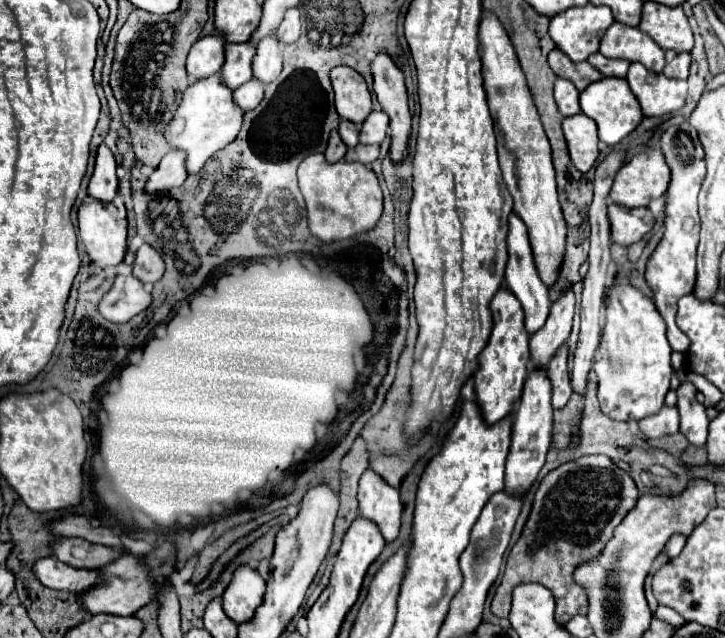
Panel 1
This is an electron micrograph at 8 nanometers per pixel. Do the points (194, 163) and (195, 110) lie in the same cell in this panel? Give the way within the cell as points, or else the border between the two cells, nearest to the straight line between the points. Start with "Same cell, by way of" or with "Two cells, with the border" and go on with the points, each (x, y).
Same cell, by way of (196, 137)

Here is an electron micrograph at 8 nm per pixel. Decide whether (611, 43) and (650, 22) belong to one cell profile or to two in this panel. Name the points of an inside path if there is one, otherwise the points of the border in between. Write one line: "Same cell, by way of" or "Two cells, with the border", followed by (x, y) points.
Two cells, with the border (639, 26), (641, 31), (650, 35), (651, 39), (663, 51), (666, 51)

